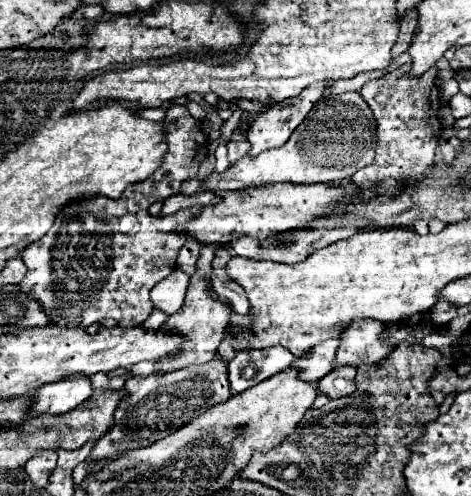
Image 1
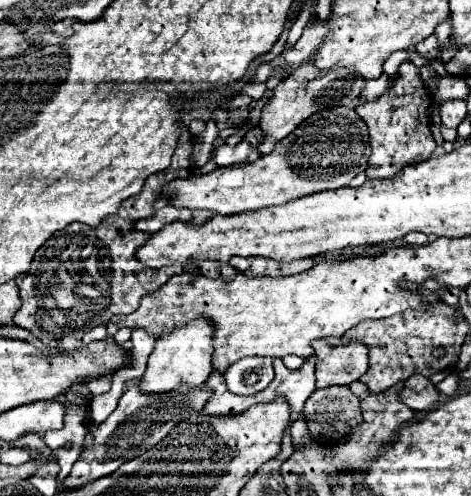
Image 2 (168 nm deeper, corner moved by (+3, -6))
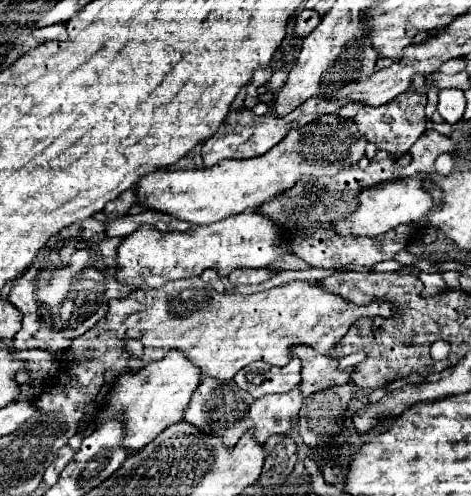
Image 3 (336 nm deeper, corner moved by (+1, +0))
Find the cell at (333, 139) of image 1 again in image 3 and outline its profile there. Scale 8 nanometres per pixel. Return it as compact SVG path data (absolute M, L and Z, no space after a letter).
M323 115L317 123L309 123L291 131L269 153L253 159L225 159L211 169L193 171L153 171L141 177L133 187L137 205L167 213L191 225L211 225L225 217L243 213L245 209L257 209L261 203L271 201L279 193L287 191L303 175L331 177L341 169L355 167L365 155L367 139L359 135L353 121L343 121L337 115Z

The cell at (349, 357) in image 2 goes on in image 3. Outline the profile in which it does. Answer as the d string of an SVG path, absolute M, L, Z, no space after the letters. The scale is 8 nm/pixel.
M293 347L293 357L301 359L303 383L309 383L309 395L337 385L345 385L351 377L351 369L339 371L337 359L321 355L315 349Z

